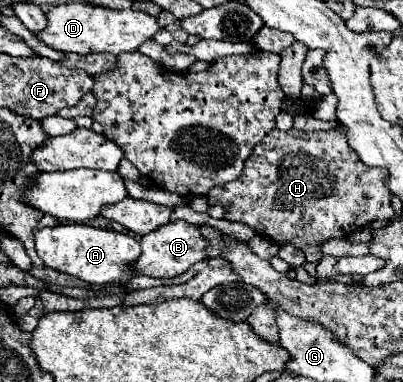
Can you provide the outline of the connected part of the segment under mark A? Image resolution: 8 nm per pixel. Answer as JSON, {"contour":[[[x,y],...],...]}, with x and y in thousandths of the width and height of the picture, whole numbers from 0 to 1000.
{"contour":[[[151,584],[141,594],[112,594],[82,605],[87,657],[107,678],[117,699],[132,699],[136,709],[151,709],[176,725],[196,725],[211,741],[261,746],[275,736],[315,736],[335,725],[340,715],[315,699],[315,688],[330,688],[345,673],[345,631],[310,610],[285,610],[270,599],[236,599],[216,589],[191,584]]]}

